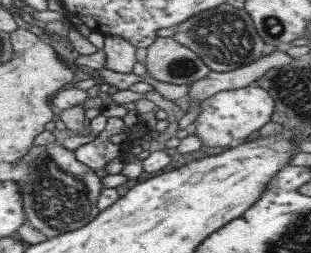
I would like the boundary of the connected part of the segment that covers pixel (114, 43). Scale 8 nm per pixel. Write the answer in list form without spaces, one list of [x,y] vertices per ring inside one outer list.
[[[116,35],[104,36],[104,67],[117,73],[130,74],[137,60],[135,58],[135,47],[122,37]]]

